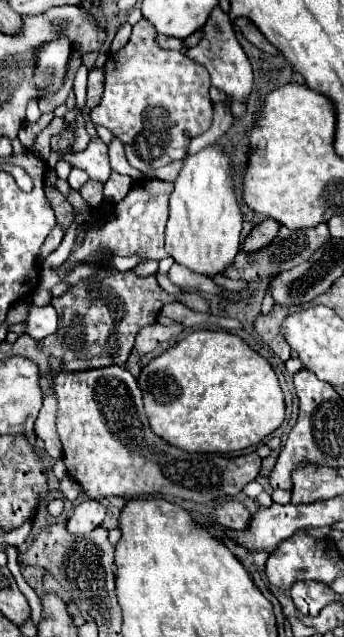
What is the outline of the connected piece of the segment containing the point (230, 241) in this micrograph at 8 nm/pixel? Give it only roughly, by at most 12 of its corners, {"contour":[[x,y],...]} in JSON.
{"contour":[[208,145],[170,195],[166,251],[214,277],[240,251],[230,157]]}

